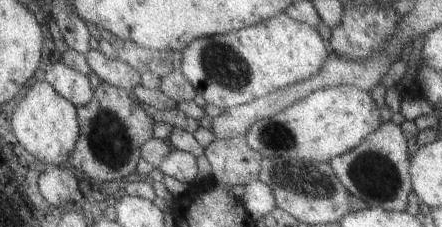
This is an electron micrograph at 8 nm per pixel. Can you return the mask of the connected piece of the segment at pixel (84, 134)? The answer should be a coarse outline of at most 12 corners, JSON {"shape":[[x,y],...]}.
{"shape":[[101,81],[76,108],[66,165],[130,175],[154,123],[130,90]]}

